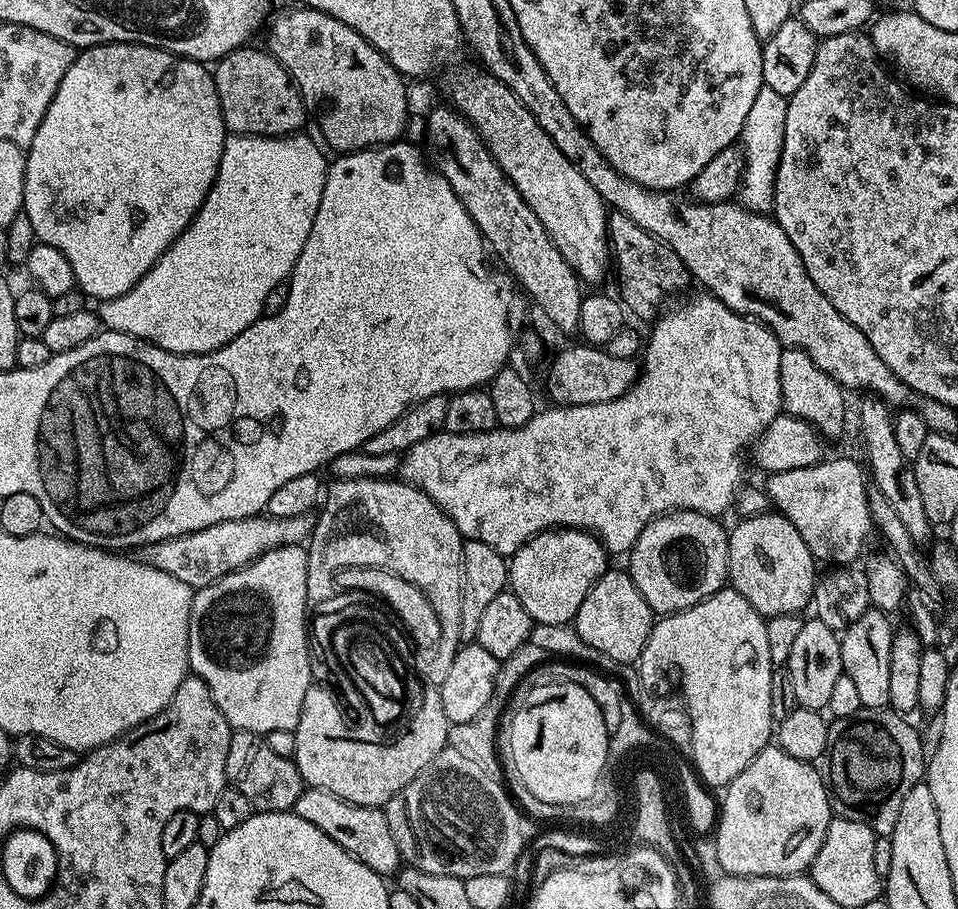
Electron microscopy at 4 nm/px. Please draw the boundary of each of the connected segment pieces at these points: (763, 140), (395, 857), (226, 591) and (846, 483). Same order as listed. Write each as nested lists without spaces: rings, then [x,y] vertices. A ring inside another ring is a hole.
[[[762,87],[750,105],[750,114],[746,114],[744,129],[740,132],[744,154],[744,178],[738,196],[743,207],[753,212],[768,214],[772,212],[772,199],[776,189],[776,171],[782,154],[782,142],[786,130],[786,110],[788,97],[778,94],[778,90]]]
[[[305,787],[304,793],[298,798],[295,812],[306,822],[318,826],[322,834],[334,838],[342,850],[346,850],[358,862],[370,866],[379,876],[388,878],[401,867],[402,857],[398,846],[394,842],[394,834],[390,834],[390,822],[386,822],[386,814],[383,808],[371,808],[370,806],[358,806],[338,798],[321,788]]]
[[[287,544],[281,548],[270,550],[246,566],[218,578],[210,586],[195,589],[190,610],[190,626],[188,627],[188,667],[195,675],[204,680],[226,722],[234,730],[267,734],[274,730],[290,730],[295,732],[298,718],[302,714],[302,702],[306,698],[306,690],[314,683],[312,677],[312,660],[308,657],[308,640],[310,644],[310,628],[304,625],[304,611],[310,608],[306,594],[306,570],[308,569],[308,549],[300,544]]]
[[[825,458],[814,466],[802,466],[802,470],[782,470],[767,477],[766,491],[771,507],[779,515],[786,517],[794,526],[794,530],[798,530],[798,534],[802,534],[802,542],[806,542],[812,559],[817,562],[833,560],[832,564],[836,566],[851,565],[851,560],[859,558],[868,531],[873,531],[872,514],[868,509],[870,484],[866,479],[865,469],[861,465],[860,468],[852,460]]]

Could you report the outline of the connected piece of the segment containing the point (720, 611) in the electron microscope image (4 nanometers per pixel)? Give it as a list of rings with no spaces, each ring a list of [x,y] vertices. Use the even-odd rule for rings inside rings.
[[[725,586],[719,588],[712,596],[708,596],[702,602],[698,602],[694,606],[690,606],[681,612],[673,612],[665,615],[663,618],[657,619],[652,626],[652,632],[648,636],[646,646],[642,650],[638,661],[638,671],[640,674],[640,685],[645,690],[651,689],[652,683],[655,682],[656,676],[663,674],[667,668],[677,668],[680,671],[680,684],[684,687],[682,699],[688,706],[690,714],[690,722],[692,723],[692,747],[690,755],[692,755],[691,763],[694,765],[695,771],[705,785],[716,787],[717,790],[723,789],[734,778],[738,778],[738,774],[742,774],[742,770],[746,770],[746,766],[751,762],[757,754],[764,748],[769,747],[771,738],[774,736],[774,721],[770,714],[770,682],[772,681],[772,673],[774,666],[770,662],[770,649],[766,642],[766,620],[761,616],[758,610],[754,610],[754,606],[750,606],[750,602],[746,602],[746,598],[742,598],[742,594],[738,594],[735,588]]]

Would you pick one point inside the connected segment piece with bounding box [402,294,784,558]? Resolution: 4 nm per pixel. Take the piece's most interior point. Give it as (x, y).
(710, 383)

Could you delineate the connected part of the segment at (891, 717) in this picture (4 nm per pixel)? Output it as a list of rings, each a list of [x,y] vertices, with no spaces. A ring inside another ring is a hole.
[[[861,710],[841,720],[833,719],[828,726],[826,783],[832,811],[845,820],[866,822],[877,836],[891,837],[898,822],[898,810],[902,810],[902,798],[926,776],[926,748],[924,752],[919,734],[904,720],[907,719],[901,713],[891,710]]]

